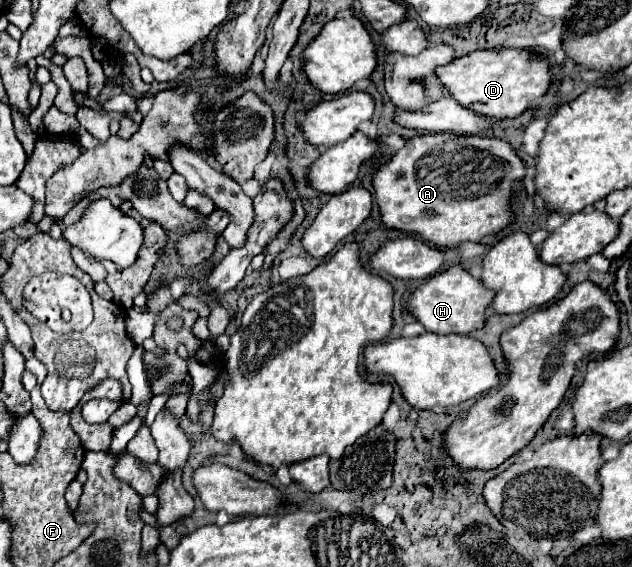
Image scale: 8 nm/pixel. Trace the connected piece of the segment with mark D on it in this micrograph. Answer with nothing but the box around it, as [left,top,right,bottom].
[434,48,552,120]

